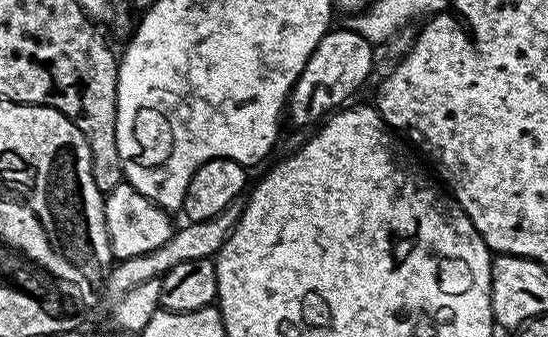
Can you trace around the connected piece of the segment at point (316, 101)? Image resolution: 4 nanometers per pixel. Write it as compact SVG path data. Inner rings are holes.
M354 28L328 30L327 35L317 44L313 56L309 56L301 76L287 97L285 114L288 119L291 117L292 124L314 127L332 112L350 103L354 99L351 97L366 84L371 74L371 65L375 62L375 54L371 50L374 50L372 43L367 42L365 36L361 36Z

